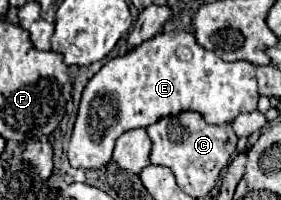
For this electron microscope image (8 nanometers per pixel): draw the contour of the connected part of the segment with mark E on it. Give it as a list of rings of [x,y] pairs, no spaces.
[[[172,31],[172,33],[160,33],[144,41],[134,51],[120,55],[116,59],[110,59],[86,85],[82,93],[82,101],[80,101],[78,119],[74,123],[74,133],[68,145],[70,165],[76,169],[100,169],[112,159],[114,143],[124,131],[148,127],[162,117],[176,115],[186,109],[202,113],[202,117],[208,123],[216,123],[216,125],[232,123],[240,113],[256,109],[256,101],[260,95],[256,91],[254,69],[256,67],[248,61],[236,61],[236,63],[222,61],[216,53],[200,47],[192,33]]]

